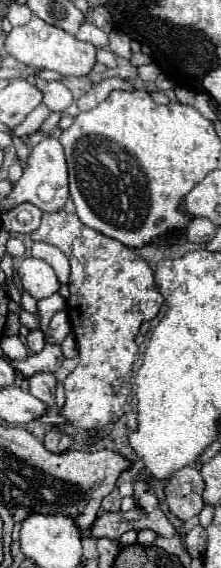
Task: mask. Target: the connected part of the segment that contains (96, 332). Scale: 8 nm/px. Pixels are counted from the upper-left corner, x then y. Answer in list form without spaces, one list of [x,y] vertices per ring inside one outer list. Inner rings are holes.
[[[71,199],[61,211],[43,213],[41,227],[33,231],[31,239],[55,245],[71,263],[67,313],[81,361],[63,381],[67,401],[59,413],[73,427],[87,431],[115,423],[131,411],[129,379],[139,355],[139,347],[135,345],[139,325],[151,321],[163,305],[153,271],[131,247],[83,225]]]

